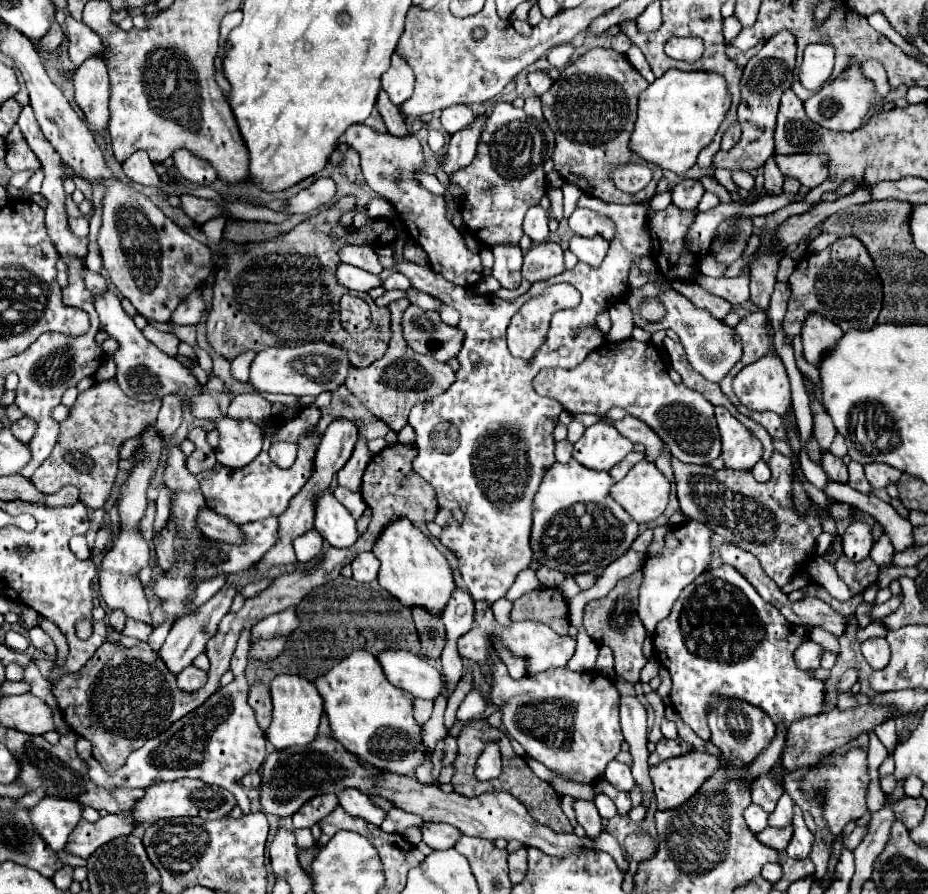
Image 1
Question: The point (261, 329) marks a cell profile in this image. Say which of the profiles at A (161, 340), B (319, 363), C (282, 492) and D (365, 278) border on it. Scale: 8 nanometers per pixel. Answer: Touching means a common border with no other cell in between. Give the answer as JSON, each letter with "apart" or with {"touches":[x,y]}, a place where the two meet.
{"A":"apart","B":{"touches":[308,342]},"C":"apart","D":{"touches":[337,281]}}

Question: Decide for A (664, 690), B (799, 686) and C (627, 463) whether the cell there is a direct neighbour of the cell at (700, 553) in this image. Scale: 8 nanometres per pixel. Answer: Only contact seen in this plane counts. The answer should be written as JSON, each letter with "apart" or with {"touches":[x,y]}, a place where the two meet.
{"A":"apart","B":{"touches":[676,600]},"C":"apart"}

